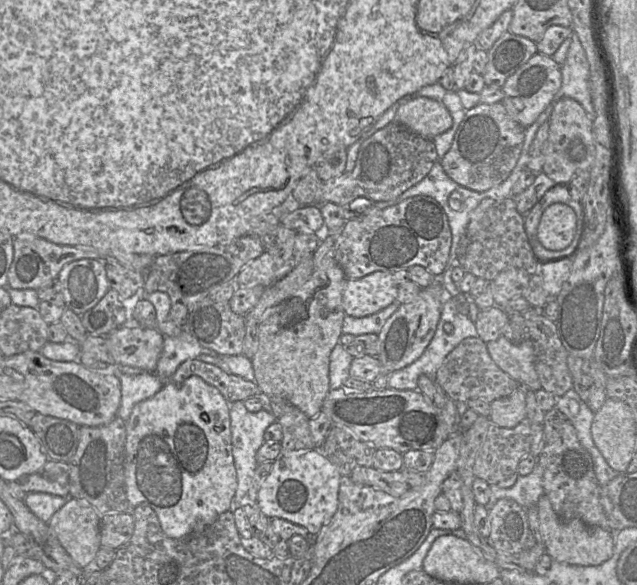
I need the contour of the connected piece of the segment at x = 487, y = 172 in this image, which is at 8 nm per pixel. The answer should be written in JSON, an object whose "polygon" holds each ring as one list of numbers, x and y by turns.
{"polygon":[[502,102,478,104,466,110,449,151,439,160,446,174,459,185,484,192,504,182,522,150,525,128,514,121]]}

